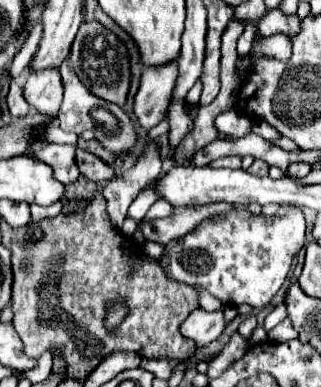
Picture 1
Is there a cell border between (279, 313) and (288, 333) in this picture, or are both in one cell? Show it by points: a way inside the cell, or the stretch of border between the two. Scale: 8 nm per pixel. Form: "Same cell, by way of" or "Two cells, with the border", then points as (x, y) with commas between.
Two cells, with the border (268, 333), (269, 331), (271, 331), (271, 329), (274, 329), (277, 325), (279, 325), (279, 323), (281, 323), (283, 319), (288, 318)

